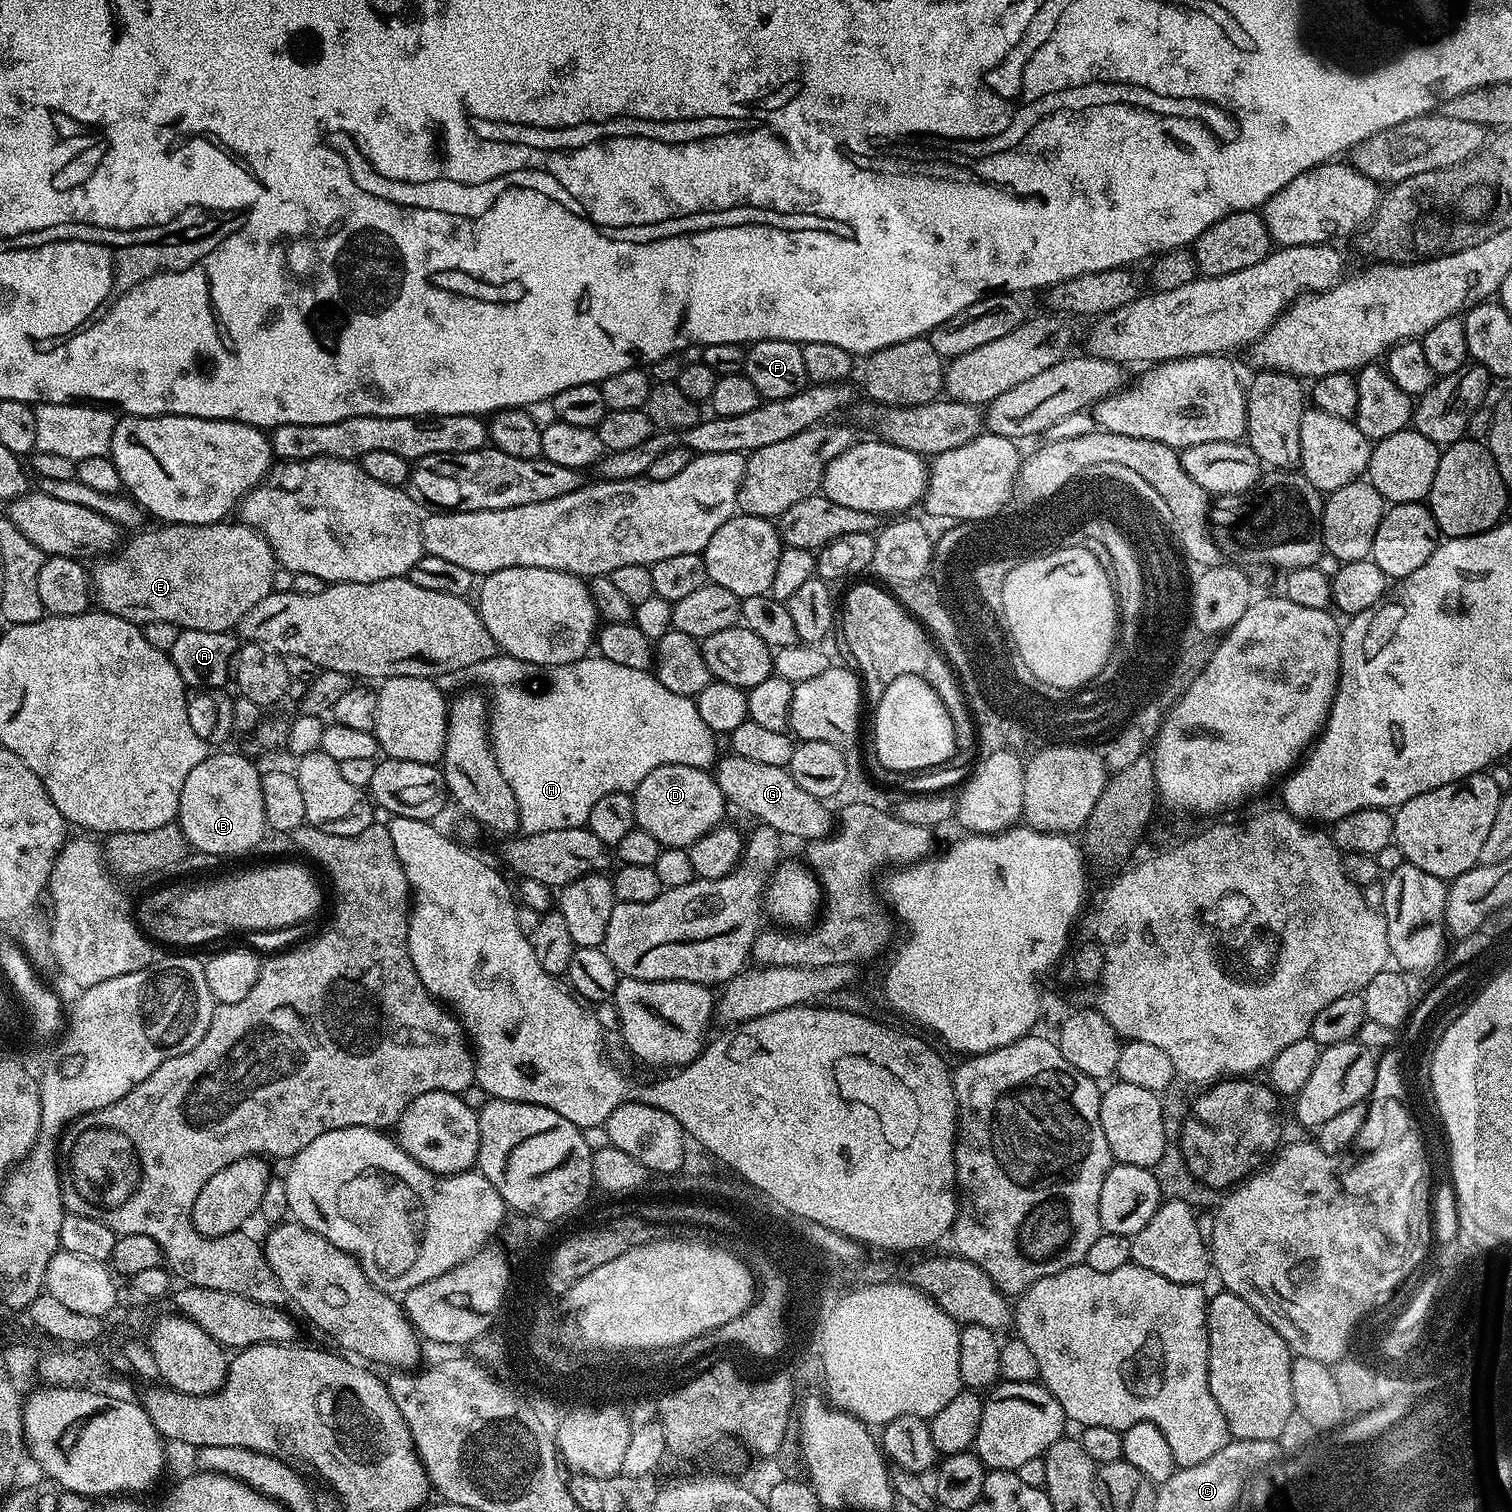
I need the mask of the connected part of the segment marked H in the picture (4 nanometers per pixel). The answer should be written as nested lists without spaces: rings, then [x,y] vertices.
[[[507,654],[491,656],[489,660],[482,661],[478,666],[479,671],[484,671],[488,684],[492,687],[491,699],[494,703],[494,716],[498,718],[498,726],[494,728],[494,747],[497,760],[502,774],[514,790],[516,809],[520,815],[519,827],[525,828],[525,833],[549,832],[550,830],[566,830],[567,828],[583,828],[590,818],[590,810],[598,798],[615,792],[631,793],[650,774],[650,770],[658,770],[658,766],[667,764],[685,764],[695,768],[711,769],[718,758],[716,752],[717,737],[702,722],[702,714],[698,714],[698,706],[691,696],[674,694],[672,690],[666,690],[655,678],[655,675],[648,670],[634,670],[630,666],[618,666],[618,662],[610,662],[605,656],[599,654],[589,655],[582,660],[576,660],[573,664],[558,664],[552,667],[545,667],[543,664],[531,664],[525,660],[519,660]]]

